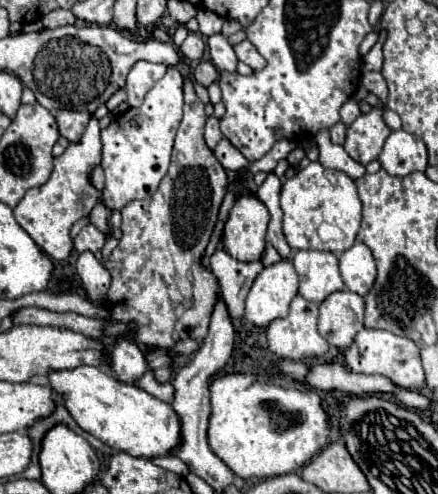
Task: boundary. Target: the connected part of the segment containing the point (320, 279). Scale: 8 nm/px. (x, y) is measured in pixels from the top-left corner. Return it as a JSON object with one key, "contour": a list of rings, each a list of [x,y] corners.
{"contour":[[[298,250],[292,264],[300,276],[300,296],[320,304],[332,292],[344,290],[344,282],[338,272],[338,260],[332,252]]]}

